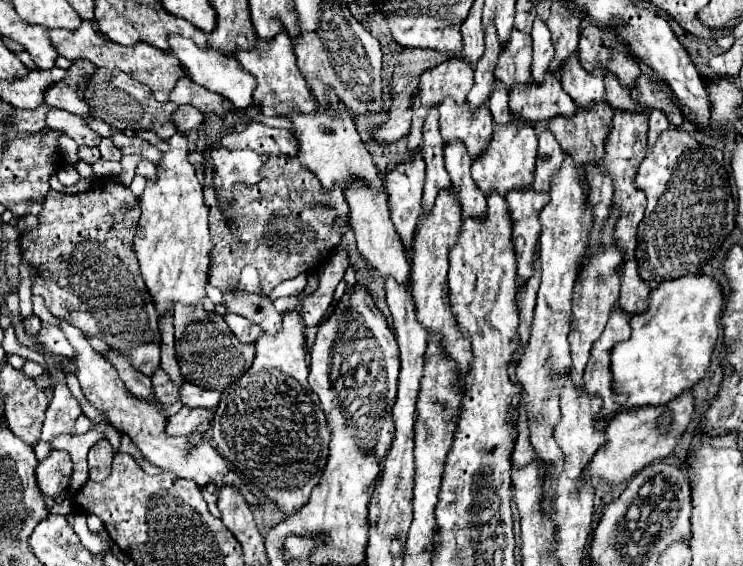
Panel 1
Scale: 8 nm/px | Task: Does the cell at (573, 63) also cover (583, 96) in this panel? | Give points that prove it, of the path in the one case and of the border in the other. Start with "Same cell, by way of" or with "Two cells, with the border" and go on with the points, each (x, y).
Same cell, by way of (580, 80)

